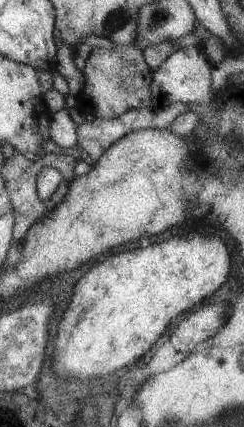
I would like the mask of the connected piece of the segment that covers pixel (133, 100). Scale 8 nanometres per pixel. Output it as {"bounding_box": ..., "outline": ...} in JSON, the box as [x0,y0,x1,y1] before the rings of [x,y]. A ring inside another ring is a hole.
{"bounding_box":[81,44,153,120],"outline":[[[116,44],[114,49],[94,49],[81,72],[84,97],[92,102],[94,117],[110,120],[130,109],[153,107],[150,92],[152,72],[142,61],[141,47],[137,49]],[[89,88],[90,92],[86,92]]]}

